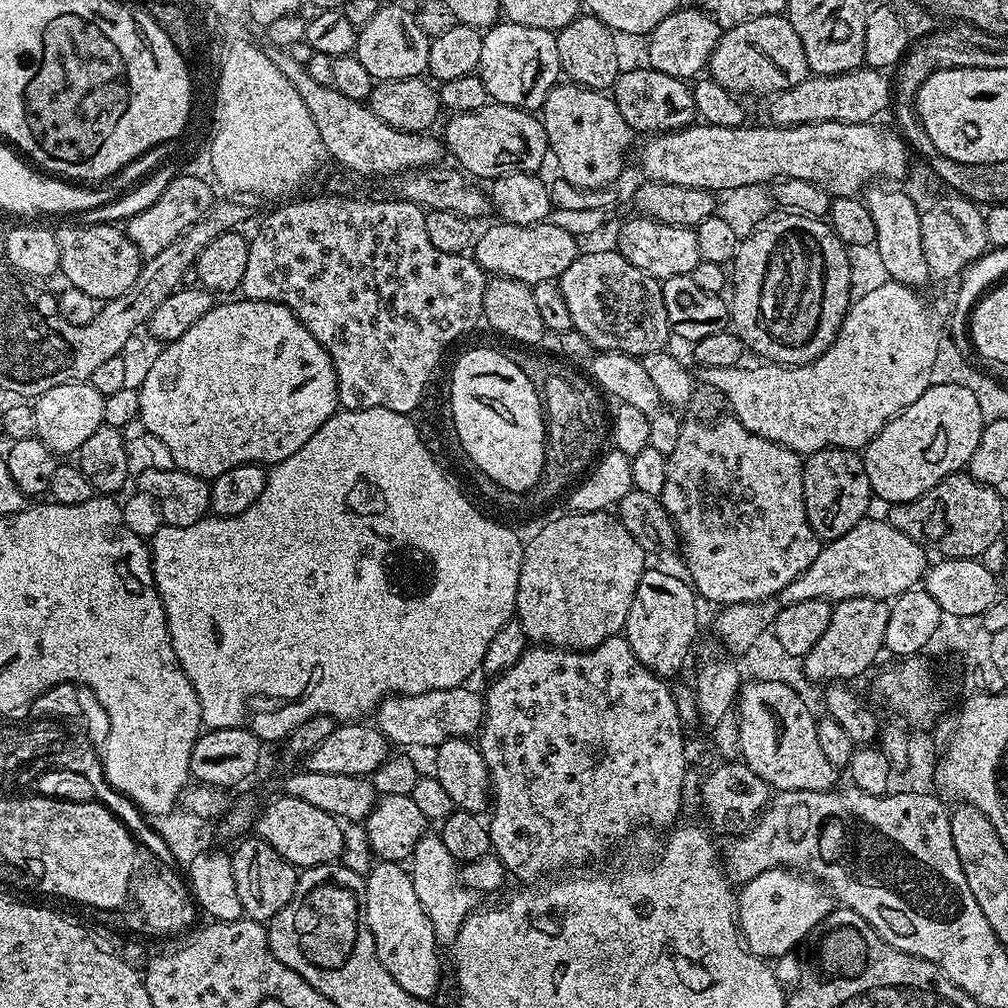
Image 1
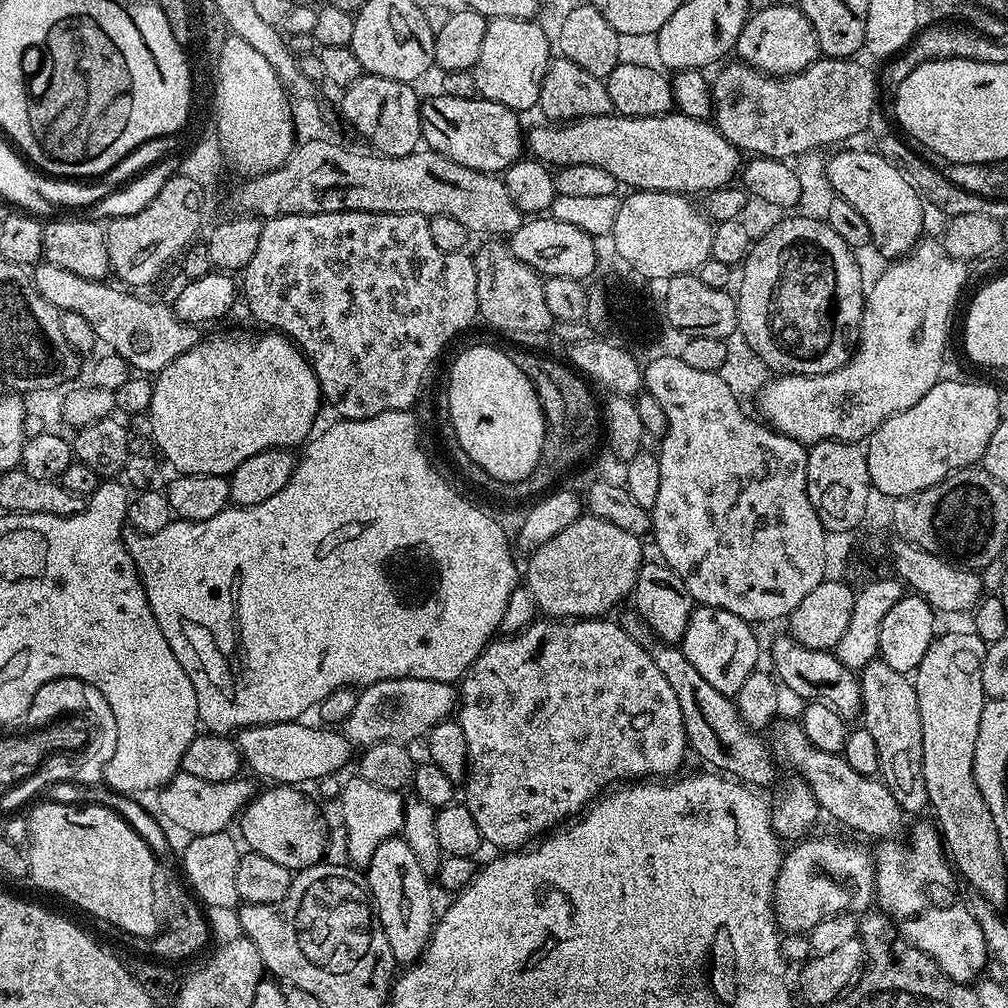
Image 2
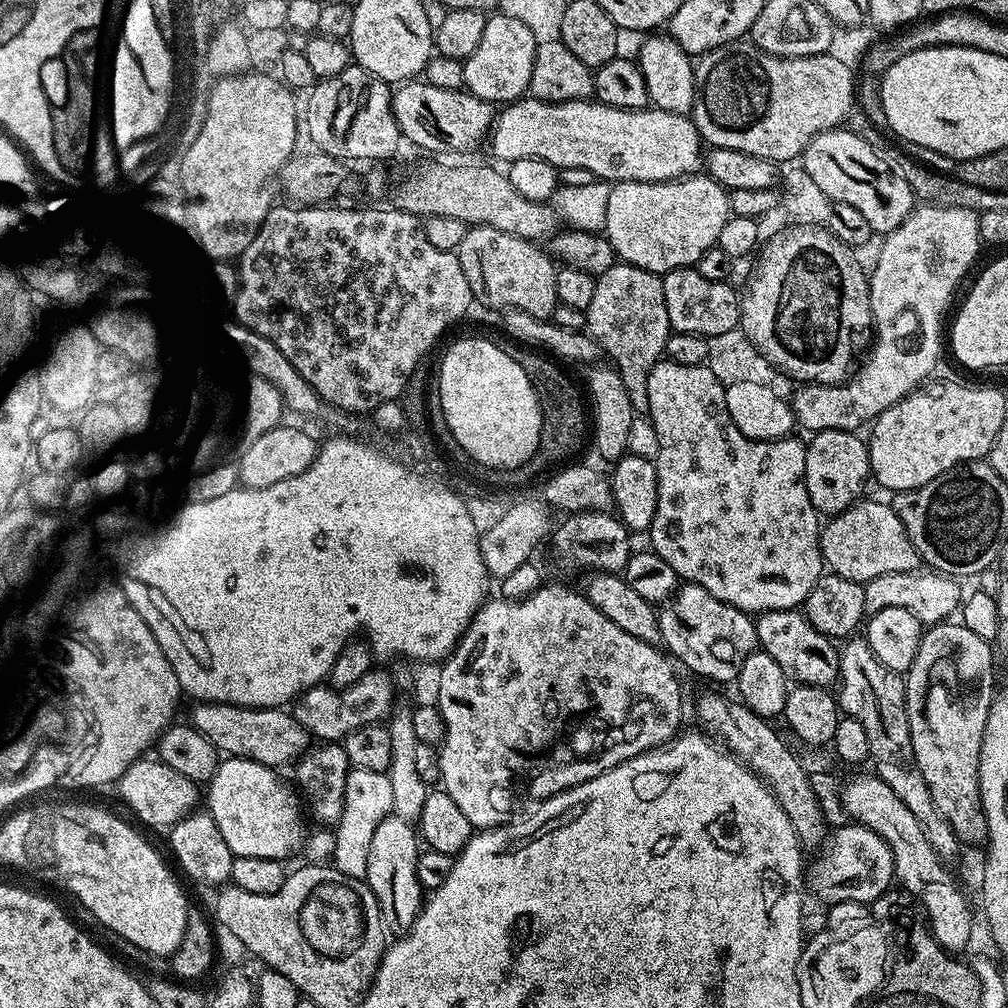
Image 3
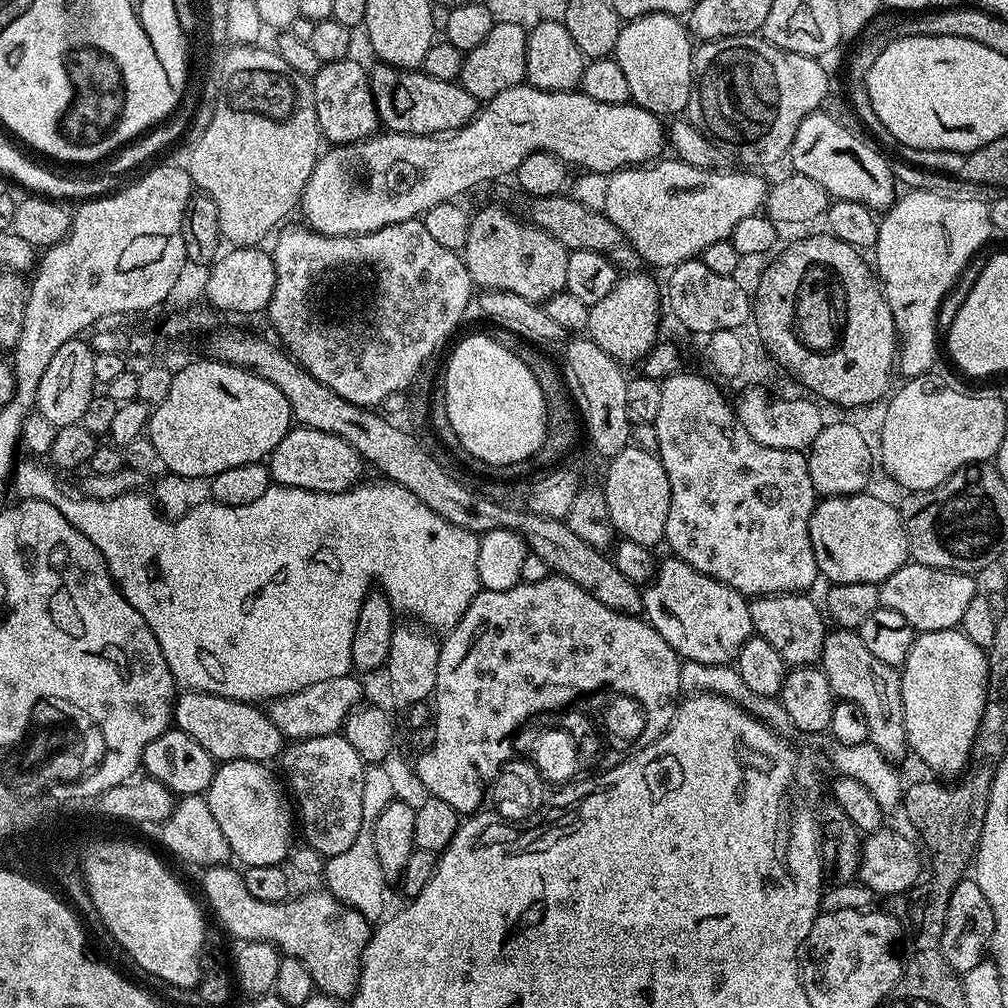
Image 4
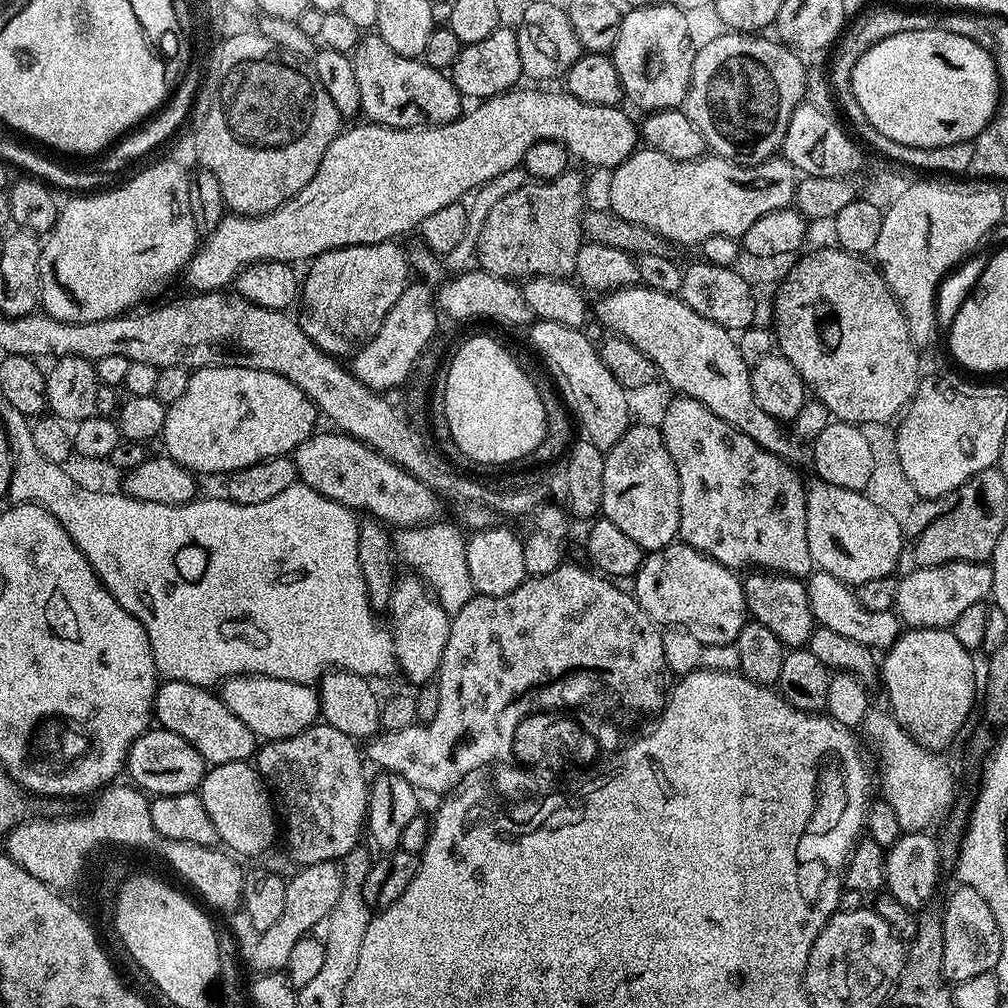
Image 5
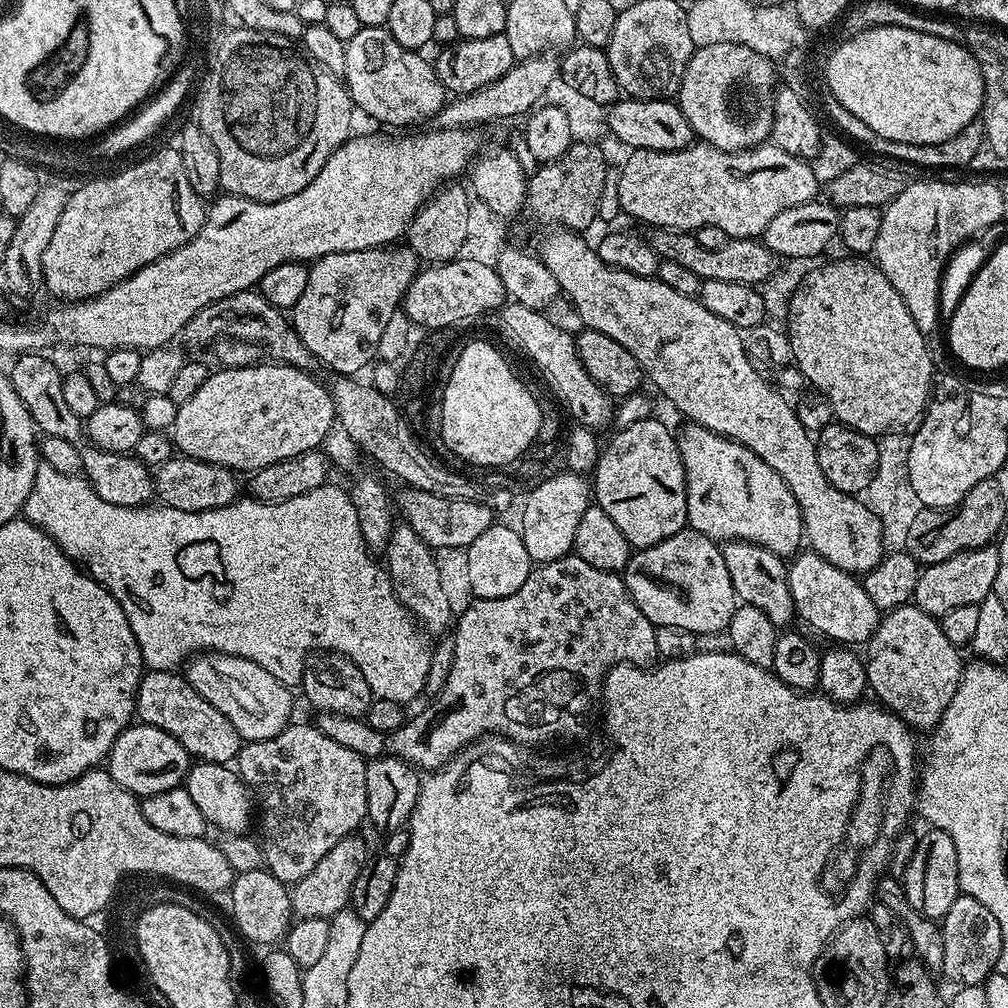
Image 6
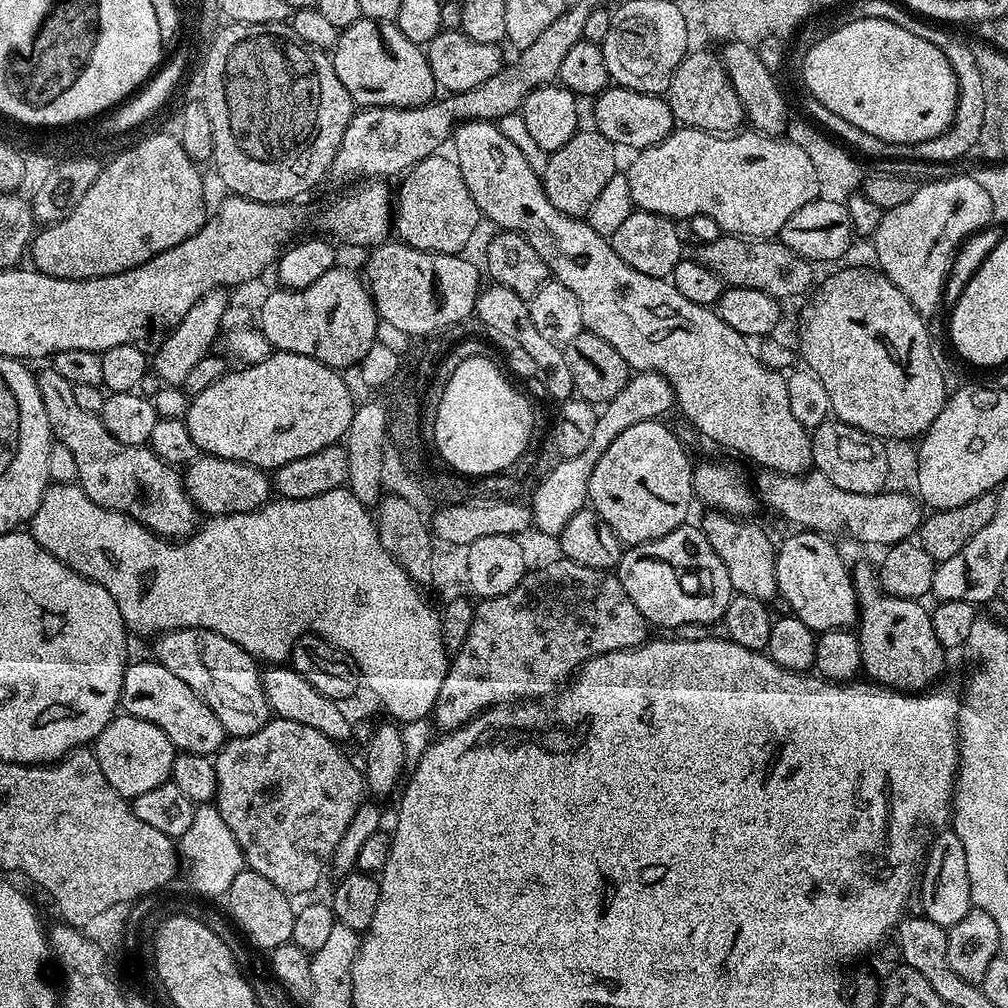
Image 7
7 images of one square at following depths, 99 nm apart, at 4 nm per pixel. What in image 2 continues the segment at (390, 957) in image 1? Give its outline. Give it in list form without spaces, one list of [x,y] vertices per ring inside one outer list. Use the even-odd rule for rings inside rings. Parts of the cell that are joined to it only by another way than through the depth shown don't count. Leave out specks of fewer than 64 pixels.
[[[393,838],[382,842],[382,846],[374,850],[374,858],[366,865],[366,875],[368,889],[372,891],[372,903],[376,906],[376,917],[390,942],[390,950],[397,965],[415,964],[424,952],[424,947],[428,945],[434,927],[433,885],[430,883],[429,873],[418,866],[418,858],[414,858],[414,850],[410,850],[406,841]]]

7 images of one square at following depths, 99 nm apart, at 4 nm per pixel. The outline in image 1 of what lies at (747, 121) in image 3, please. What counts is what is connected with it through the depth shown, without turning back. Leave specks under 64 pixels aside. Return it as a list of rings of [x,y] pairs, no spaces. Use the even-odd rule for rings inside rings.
[[[861,66],[843,72],[837,76],[817,76],[809,75],[807,80],[802,81],[798,86],[794,86],[785,92],[777,92],[772,104],[771,123],[776,126],[787,126],[790,124],[817,124],[818,122],[846,122],[847,124],[867,124],[875,121],[876,116],[880,116],[887,110],[888,104],[894,100],[894,84],[891,79],[888,80],[883,71],[879,68],[869,68]]]

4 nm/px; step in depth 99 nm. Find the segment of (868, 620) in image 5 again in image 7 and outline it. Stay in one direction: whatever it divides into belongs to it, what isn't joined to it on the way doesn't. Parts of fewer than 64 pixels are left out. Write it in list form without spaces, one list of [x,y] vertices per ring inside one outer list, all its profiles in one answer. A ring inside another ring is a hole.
[[[807,530],[793,533],[779,541],[776,550],[778,592],[792,607],[791,615],[806,622],[817,634],[835,628],[851,629],[860,615],[860,602],[856,599],[849,565],[844,565],[839,550],[827,535]]]

